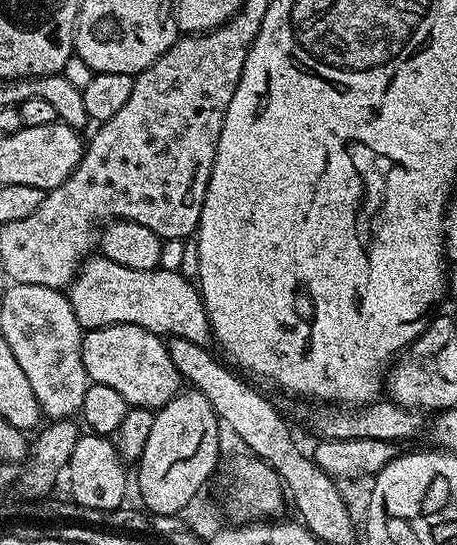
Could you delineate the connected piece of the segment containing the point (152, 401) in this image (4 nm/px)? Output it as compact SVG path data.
M108 325L102 329L91 329L82 339L82 361L88 380L95 384L106 384L126 400L129 407L156 411L163 408L177 393L182 392L183 378L171 363L165 341L158 334L147 331L138 325Z

